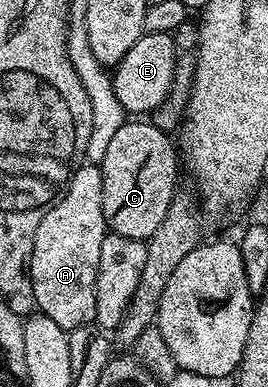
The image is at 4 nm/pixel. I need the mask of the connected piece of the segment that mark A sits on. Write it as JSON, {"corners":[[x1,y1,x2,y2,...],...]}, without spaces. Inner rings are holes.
{"corners":[[85,161,73,168,63,194,39,221,29,266,36,310,51,317,66,333,88,327,95,320,99,249,103,249,106,234,101,169,98,164]]}

